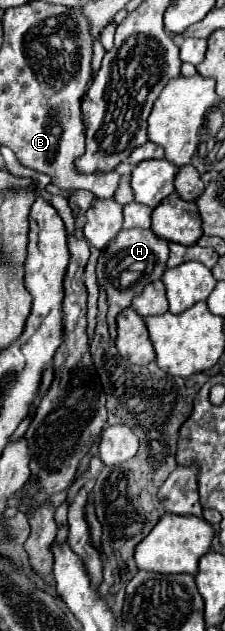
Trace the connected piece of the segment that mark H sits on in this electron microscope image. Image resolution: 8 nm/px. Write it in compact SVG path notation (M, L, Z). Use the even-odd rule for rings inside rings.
M123 229L115 241L111 241L111 245L107 245L107 249L101 251L101 257L97 261L97 281L99 285L103 285L103 289L107 291L107 303L109 303L109 313L107 313L107 321L109 321L109 333L111 339L115 339L117 335L117 313L121 313L123 309L131 307L131 301L135 295L139 295L143 291L145 285L161 279L161 275L165 273L165 263L169 257L169 241L163 241L159 237L155 237L155 233L151 233L151 229ZM129 271L135 273L137 279L131 285L123 285L121 283L121 275Z

